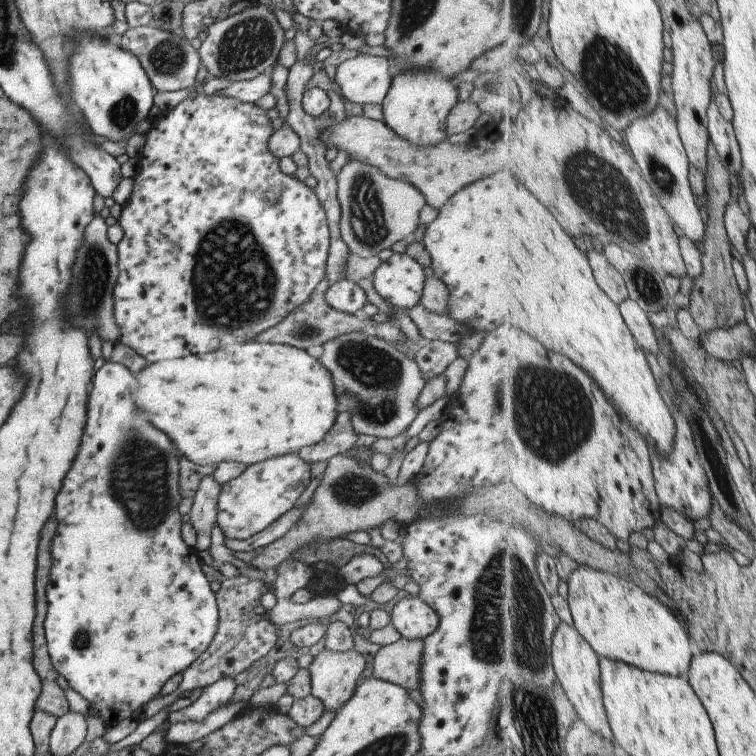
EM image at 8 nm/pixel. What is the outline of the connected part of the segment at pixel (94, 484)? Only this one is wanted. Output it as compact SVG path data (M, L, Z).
M107 361L94 376L94 388L88 400L88 426L84 430L84 444L56 500L58 526L56 526L56 536L52 538L50 544L52 568L46 586L48 616L44 620L44 632L46 632L46 644L52 664L70 683L70 687L90 703L90 713L102 718L107 727L116 724L120 719L130 718L136 710L140 710L149 700L158 696L167 680L175 674L183 673L208 648L219 623L217 599L202 571L205 558L183 539L184 524L181 519L183 516L179 511L179 502L183 498L179 485L180 454L172 444L172 440L168 440L168 436L164 436L164 432L158 430L154 423L151 423L149 416L137 407L132 398L133 391L138 387L136 378L138 376L132 374L124 365L112 361Z

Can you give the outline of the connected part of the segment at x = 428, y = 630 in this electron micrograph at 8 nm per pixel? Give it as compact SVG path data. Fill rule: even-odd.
M420 596L403 599L390 616L396 630L409 641L425 639L439 627L438 615Z

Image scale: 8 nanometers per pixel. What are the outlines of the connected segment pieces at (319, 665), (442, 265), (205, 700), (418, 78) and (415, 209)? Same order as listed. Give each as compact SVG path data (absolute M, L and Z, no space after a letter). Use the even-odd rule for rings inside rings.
M325 649L323 652L315 656L314 662L309 666L311 676L311 694L319 698L325 706L326 712L337 712L342 708L355 693L358 678L363 675L365 658L355 649L335 653Z
M496 172L492 176L484 176L472 184L468 184L466 188L462 188L460 192L455 192L440 208L438 216L434 222L428 224L423 236L423 245L429 252L431 258L431 266L429 270L434 272L434 276L438 277L449 290L449 312L446 316L455 318L458 322L466 325L471 331L481 331L483 334L496 330L500 326L518 327L525 330L528 334L535 336L540 342L543 342L550 350L561 352L576 361L583 369L586 369L606 391L608 396L612 396L612 400L616 400L616 404L620 408L624 408L626 416L631 423L649 440L650 446L656 446L657 451L663 455L669 455L675 447L676 433L678 432L677 422L667 400L664 398L661 384L656 378L655 371L651 367L651 361L647 352L639 343L636 335L628 326L627 320L624 318L619 305L612 297L603 289L599 283L597 276L594 276L593 266L590 266L588 256L576 246L574 238L562 228L562 224L558 222L558 218L518 180L518 176L506 174L506 172Z
M226 677L203 688L199 698L188 707L170 714L170 724L184 721L201 721L208 718L215 708L230 703L236 690L236 679Z
M430 71L397 72L381 104L384 122L405 141L418 147L434 147L447 142L447 116L458 102L456 79L445 79Z
M352 158L337 176L337 199L341 206L341 237L351 254L360 258L378 255L399 240L412 238L421 223L420 211L427 204L414 185L387 177L379 169Z

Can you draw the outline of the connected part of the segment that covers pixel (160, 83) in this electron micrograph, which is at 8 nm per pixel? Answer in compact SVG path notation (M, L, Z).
M152 24L129 27L122 35L120 46L140 61L155 91L186 90L194 84L198 70L203 69L199 51L192 47L190 41L184 42L181 34L160 30Z

